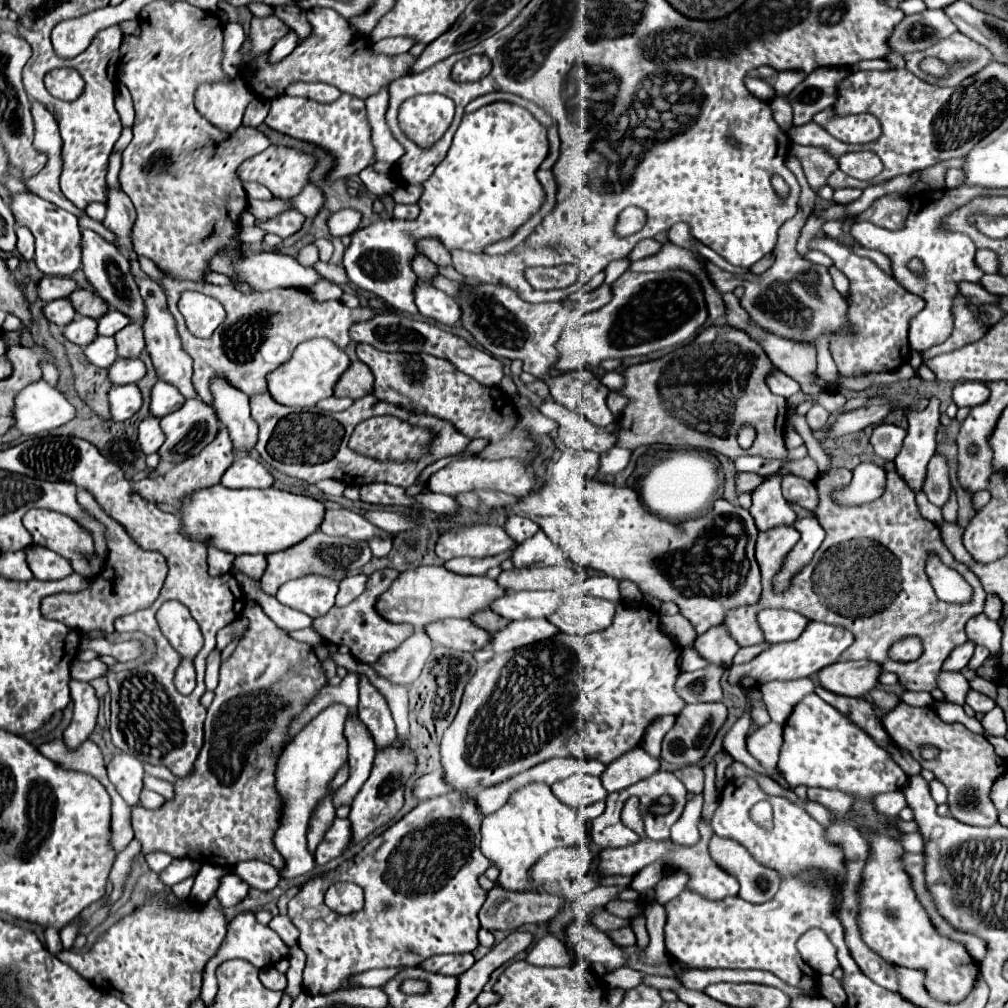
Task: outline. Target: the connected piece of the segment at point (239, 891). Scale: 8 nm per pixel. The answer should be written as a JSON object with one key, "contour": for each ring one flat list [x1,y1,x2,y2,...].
{"contour":[[228,873,228,875,224,875,220,889,216,891,216,897,222,907,234,907,248,895,248,889,250,887,238,875]]}

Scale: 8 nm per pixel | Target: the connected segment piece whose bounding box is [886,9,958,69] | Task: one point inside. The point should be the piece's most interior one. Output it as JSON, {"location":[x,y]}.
{"location":[917,32]}

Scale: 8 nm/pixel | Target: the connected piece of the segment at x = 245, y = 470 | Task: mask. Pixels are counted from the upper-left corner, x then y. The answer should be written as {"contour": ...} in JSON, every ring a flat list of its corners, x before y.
{"contour":[[240,457,232,463,232,467,222,475,222,485,230,489,246,489,246,487,272,487,274,477,268,469,252,457]]}

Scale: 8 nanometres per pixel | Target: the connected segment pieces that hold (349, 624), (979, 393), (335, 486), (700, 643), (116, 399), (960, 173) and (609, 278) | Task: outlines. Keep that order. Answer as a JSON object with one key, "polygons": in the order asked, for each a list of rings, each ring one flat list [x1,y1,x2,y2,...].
{"polygons":[[[382,569,382,571,374,571,368,579,366,591,352,603,348,603,346,607,332,607,330,613,326,613,324,617,314,619,314,629,324,637,326,643,334,643,334,645,348,645,352,657,356,657,360,663,376,663,382,653,390,653,392,649,396,649,404,639,408,639,414,631,412,625,396,625,386,621,384,617,378,615,376,611,376,601,378,597,390,589,392,581,396,581,400,573,394,569]],[[964,381,964,383,958,383,954,387,952,397,954,397,954,403,958,407,976,407,990,397,990,389,984,387,984,383]],[[324,479,324,481,318,481,316,483,326,495,334,495,334,497,340,497,346,489,346,485,342,481,336,481,336,479]],[[720,625,720,627,712,627,708,633,704,633,702,637,698,637,694,649,708,663,720,665,720,667,730,667,734,655,740,649,740,645,728,635,728,631,724,629,724,625]],[[120,385,110,389,110,411,114,421,126,421,142,407,142,393,138,385]],[[948,169,946,171,946,187,958,187,964,183,964,169]],[[620,259,620,261,612,261,612,263,608,263,608,267,604,269,604,273,606,273,606,277,604,277,604,283,608,283,608,285,612,285,626,269,630,267,630,261,628,259]]]}

